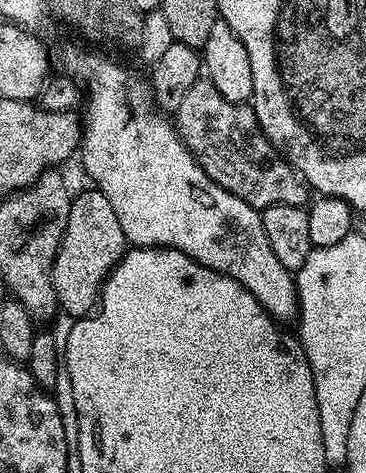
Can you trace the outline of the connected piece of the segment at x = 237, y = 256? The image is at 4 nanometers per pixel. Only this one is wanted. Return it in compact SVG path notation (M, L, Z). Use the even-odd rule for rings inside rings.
M68 47L64 51L64 67L69 76L75 77L77 80L86 84L86 106L82 111L82 138L78 148L78 160L84 166L84 171L93 179L95 190L101 191L106 197L106 201L110 201L110 206L114 208L114 214L118 216L118 225L122 225L122 233L125 240L133 248L137 247L169 247L170 249L178 249L182 253L186 253L186 257L190 257L194 261L198 261L202 265L206 265L210 269L214 269L223 275L229 275L234 281L238 281L238 285L242 285L250 293L254 293L254 297L262 304L268 314L277 321L285 321L284 319L295 320L298 315L298 304L296 302L296 280L293 272L286 269L286 265L282 265L282 261L278 261L278 257L274 257L274 249L270 249L270 240L266 238L266 229L262 229L262 221L260 220L260 211L255 207L246 205L246 201L242 201L238 197L234 197L234 193L230 193L226 189L222 189L222 185L215 183L211 177L204 172L196 163L196 159L188 151L188 147L181 141L171 118L165 117L159 110L154 109L154 100L147 82L144 83L132 71L127 71L120 63L115 63L112 59L107 59L104 55L99 55L96 51L87 51L84 47Z

